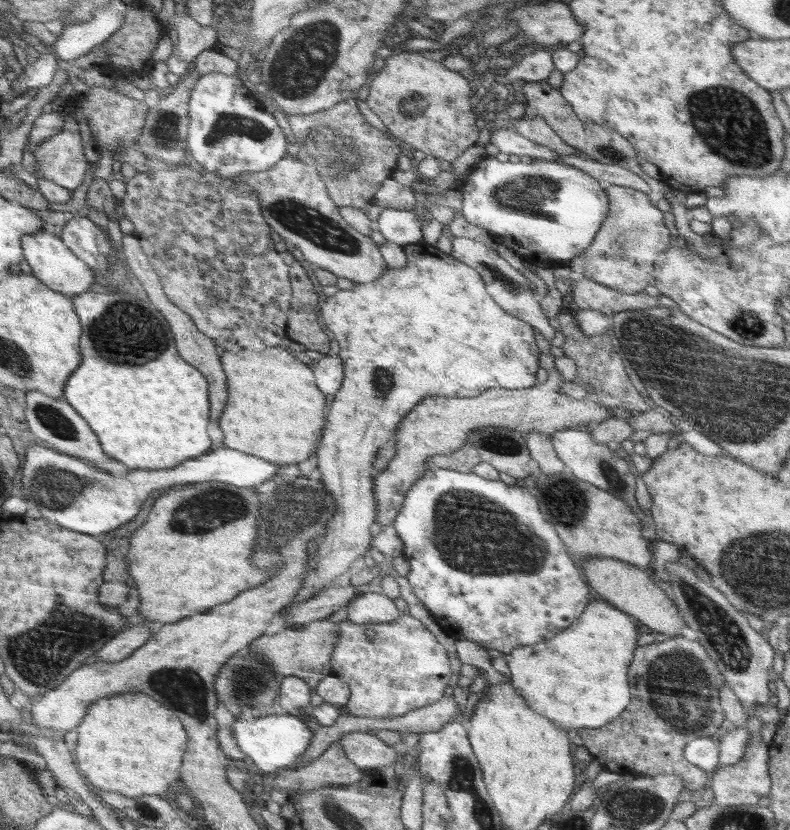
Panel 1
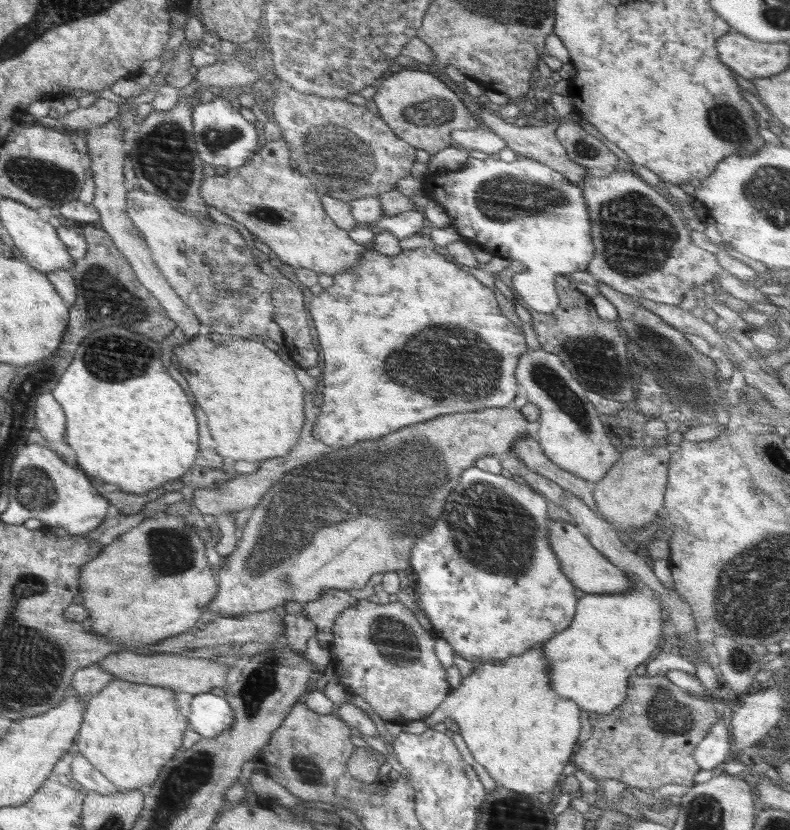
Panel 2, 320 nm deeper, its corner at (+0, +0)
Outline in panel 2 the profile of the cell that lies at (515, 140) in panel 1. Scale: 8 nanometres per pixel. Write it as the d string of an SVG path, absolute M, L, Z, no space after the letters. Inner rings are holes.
M480 129L474 130L453 130L450 133L451 143L460 144L467 150L479 150L486 154L499 153L506 148L506 141L500 138L495 132Z

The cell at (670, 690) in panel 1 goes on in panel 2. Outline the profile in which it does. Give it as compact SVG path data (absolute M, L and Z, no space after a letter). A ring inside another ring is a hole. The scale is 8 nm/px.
M664 673L656 676L634 674L628 680L627 695L619 707L606 716L590 715L592 737L578 744L571 760L578 766L578 770L599 782L615 779L627 787L635 787L645 792L655 792L668 784L690 788L695 785L694 776L702 770L693 758L694 749L718 721L716 711L712 702L682 690L670 682Z

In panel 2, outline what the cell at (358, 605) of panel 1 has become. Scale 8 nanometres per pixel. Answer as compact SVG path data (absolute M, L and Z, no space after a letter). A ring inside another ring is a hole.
M326 591L318 599L303 603L308 620L315 624L315 637L324 649L331 649L334 639L334 624L342 612L350 607L358 606L356 597L352 597L349 591Z

